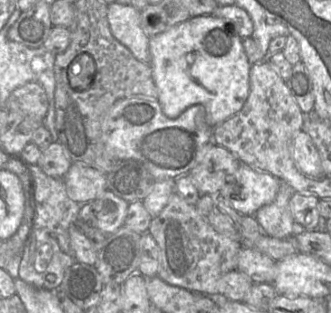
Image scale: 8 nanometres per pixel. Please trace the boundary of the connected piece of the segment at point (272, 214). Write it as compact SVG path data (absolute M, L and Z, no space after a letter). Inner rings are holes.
M281 182L276 198L254 214L265 234L276 238L291 238L308 230L296 223L291 215L289 202L295 192L290 185Z

